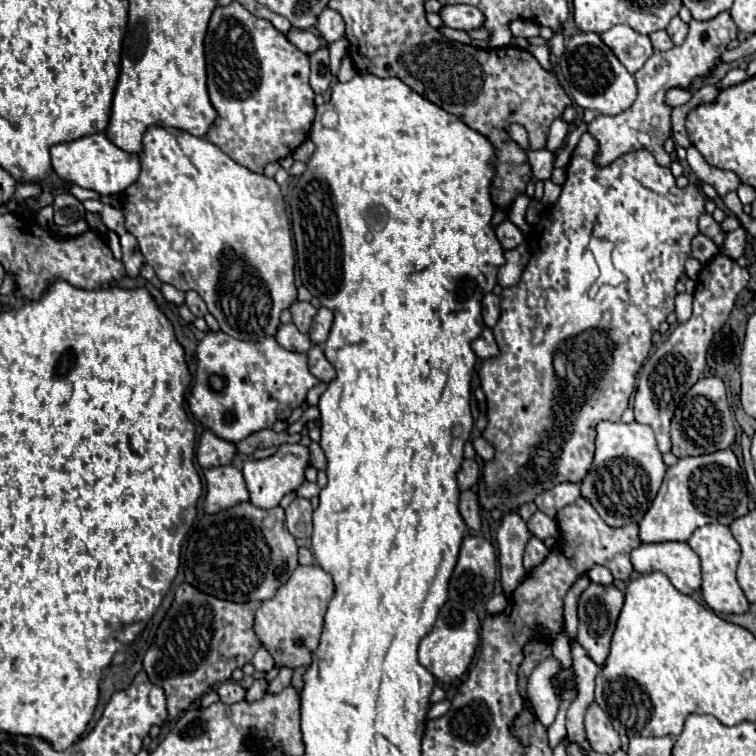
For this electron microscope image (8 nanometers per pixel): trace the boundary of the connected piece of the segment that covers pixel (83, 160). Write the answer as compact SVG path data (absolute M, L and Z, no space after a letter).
M105 133L87 135L69 143L57 143L51 147L51 165L59 179L75 183L83 189L93 189L99 195L115 195L125 191L139 175L139 157L121 151L113 145Z

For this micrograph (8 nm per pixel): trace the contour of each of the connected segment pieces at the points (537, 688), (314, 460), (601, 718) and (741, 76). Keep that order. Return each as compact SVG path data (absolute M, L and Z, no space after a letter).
M551 656L535 667L527 681L527 695L529 695L527 699L531 701L537 719L545 727L551 727L559 709L557 685L555 681L551 681L559 675L559 671L561 671L561 663Z
M312 442L309 445L311 453L310 465L317 470L326 471L327 461L325 454L318 442Z
M591 703L585 711L585 731L591 747L598 753L611 755L621 747L619 733L613 729L605 711L601 711L597 703Z
M733 69L733 71L729 71L719 83L717 83L717 87L729 87L729 85L737 85L737 83L741 83L741 81L745 81L747 79L747 73L743 71L743 69Z

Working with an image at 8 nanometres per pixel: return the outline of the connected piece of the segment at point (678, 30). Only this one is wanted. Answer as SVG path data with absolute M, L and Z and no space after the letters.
M673 17L671 21L669 21L669 25L667 25L667 33L669 33L669 37L671 37L671 41L675 43L675 45L681 45L683 41L685 41L685 37L687 37L687 23L683 23L679 17Z

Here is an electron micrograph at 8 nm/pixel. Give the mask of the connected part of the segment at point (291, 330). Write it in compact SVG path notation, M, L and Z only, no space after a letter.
M293 323L289 325L281 325L277 335L275 335L277 343L281 347L285 347L287 351L297 351L297 353L307 353L309 347L311 347L311 339L309 335L301 333Z

